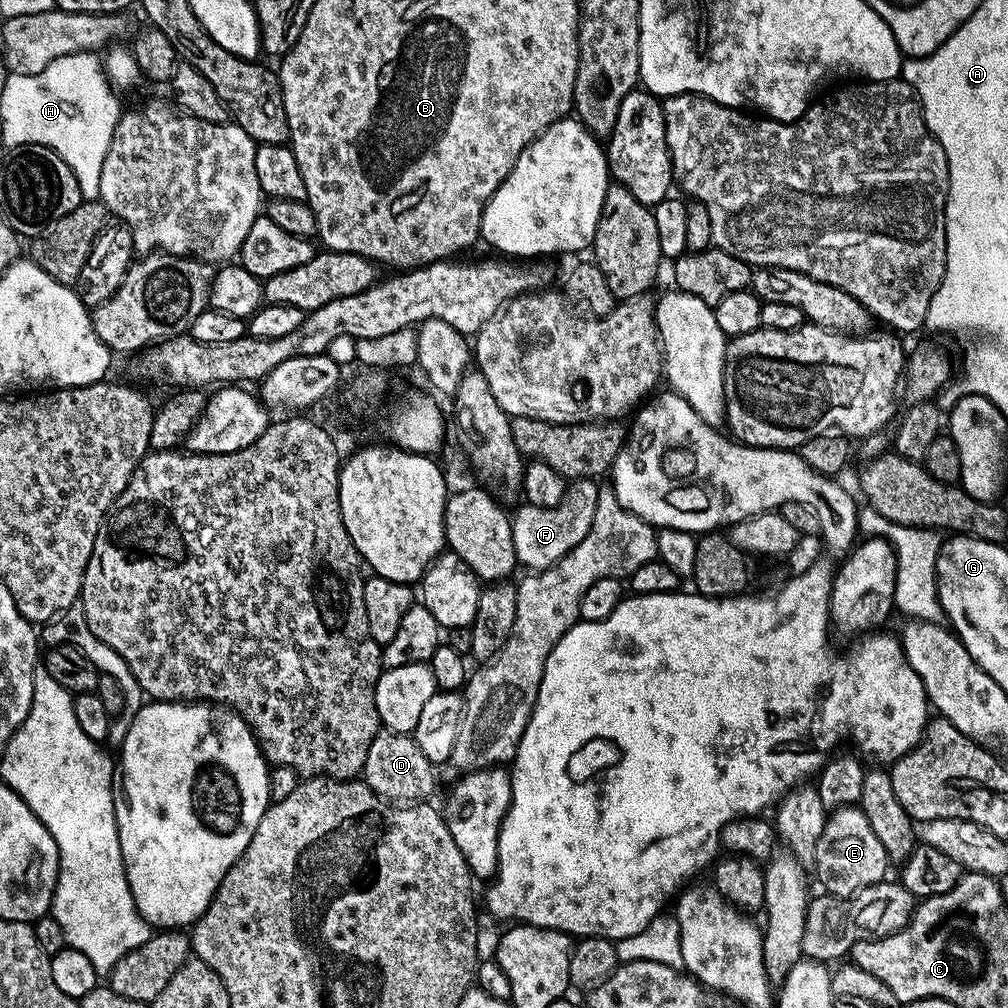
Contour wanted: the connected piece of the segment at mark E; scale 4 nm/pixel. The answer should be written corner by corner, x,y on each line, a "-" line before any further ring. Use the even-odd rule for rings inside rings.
858,806
838,808
827,813
816,847
814,871
825,893
830,896
853,896
859,888
878,884
889,875
888,852
878,842
870,818

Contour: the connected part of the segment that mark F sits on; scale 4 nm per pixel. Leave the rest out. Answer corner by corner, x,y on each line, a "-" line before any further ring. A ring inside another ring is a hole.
574,480
569,483
558,506
539,508
527,502
521,503
521,508
510,516
517,565
524,567
525,564
528,570
540,572
551,564
557,564
570,550
574,550
574,546
578,546
578,542
590,534
599,493
596,480

